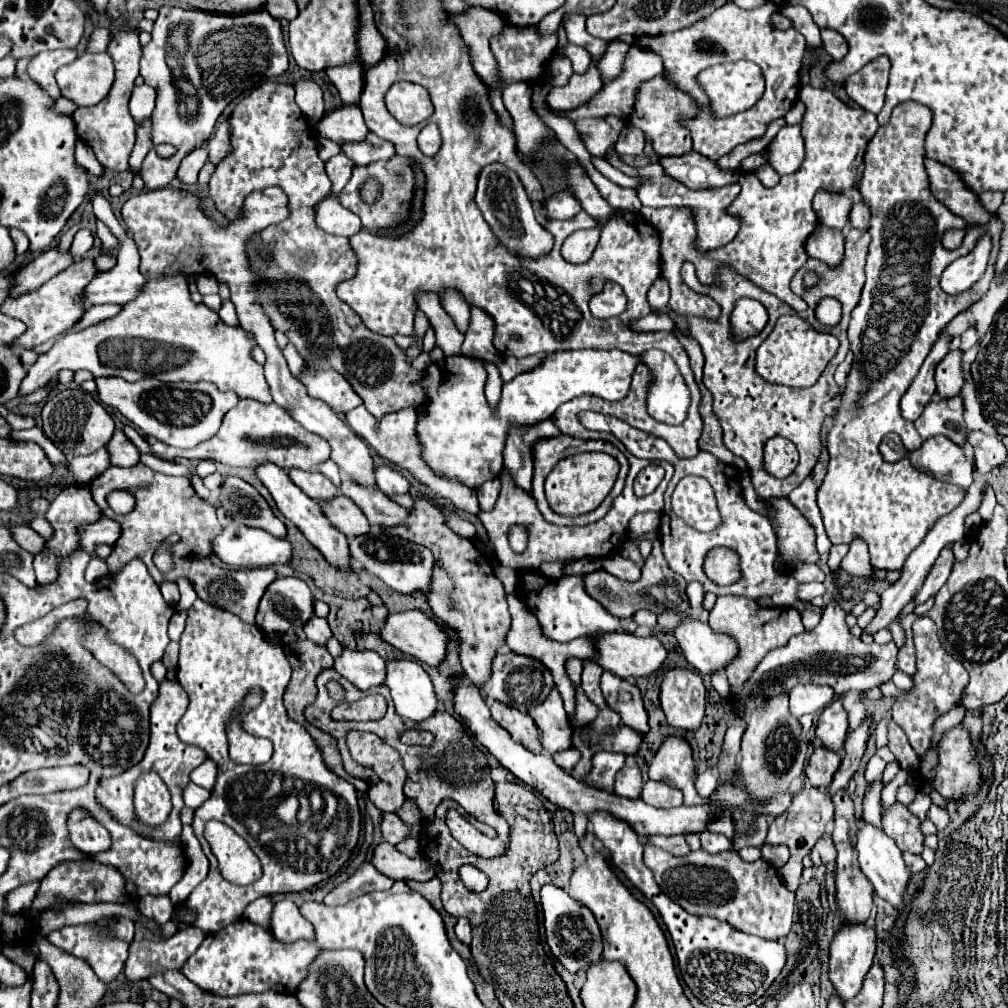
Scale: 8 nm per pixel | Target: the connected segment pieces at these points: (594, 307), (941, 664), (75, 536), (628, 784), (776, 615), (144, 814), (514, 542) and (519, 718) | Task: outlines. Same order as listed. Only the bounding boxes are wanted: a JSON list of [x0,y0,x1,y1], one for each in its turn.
[[589,283,625,319],[893,617,969,759],[35,483,101,585],[615,763,643,799],[709,595,805,689],[134,773,172,825],[509,527,527,553],[491,701,541,753]]

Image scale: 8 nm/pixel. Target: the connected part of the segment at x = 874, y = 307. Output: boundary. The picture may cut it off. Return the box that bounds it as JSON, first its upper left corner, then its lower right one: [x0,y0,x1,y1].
[819,103,1001,571]

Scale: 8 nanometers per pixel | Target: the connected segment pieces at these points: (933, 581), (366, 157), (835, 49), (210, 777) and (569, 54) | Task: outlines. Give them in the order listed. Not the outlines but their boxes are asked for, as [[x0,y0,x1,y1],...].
[[900,547,955,616],[341,133,395,165],[821,29,847,61],[191,759,217,791],[561,43,591,73]]

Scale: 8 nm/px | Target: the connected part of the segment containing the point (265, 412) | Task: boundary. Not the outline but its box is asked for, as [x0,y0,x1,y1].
[151,401,331,469]

